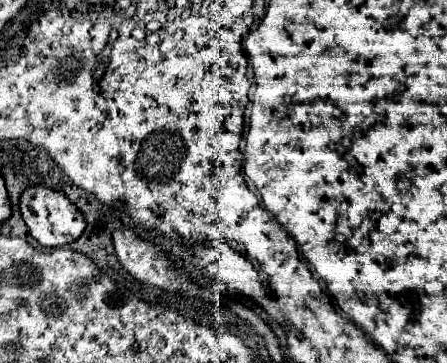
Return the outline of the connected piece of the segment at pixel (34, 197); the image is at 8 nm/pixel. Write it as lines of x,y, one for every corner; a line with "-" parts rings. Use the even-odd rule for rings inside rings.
46,186
26,188
22,198
20,198
20,212
22,212
22,218
24,218
30,234
42,246
48,246
48,248
64,246
64,244
70,244
70,242
78,240
80,234
86,228
86,220
84,220
82,212
62,192
56,192
56,190
46,188

